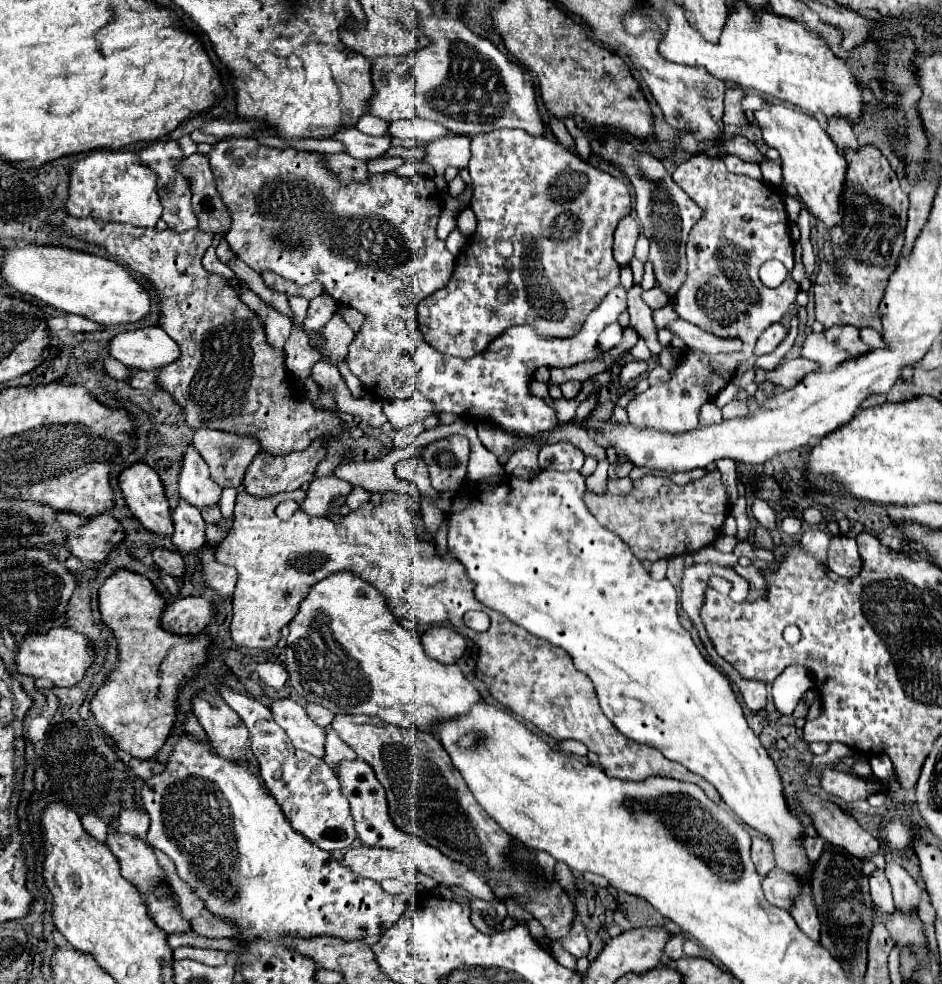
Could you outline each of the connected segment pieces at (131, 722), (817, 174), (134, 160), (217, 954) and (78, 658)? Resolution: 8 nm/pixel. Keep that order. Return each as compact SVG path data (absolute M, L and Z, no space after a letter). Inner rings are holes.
M120 569L100 587L102 621L114 631L120 649L120 663L108 675L104 687L92 699L96 723L116 745L138 759L152 759L172 735L180 689L196 677L208 659L212 639L208 635L174 635L162 627L166 599L148 577ZM164 679L164 701L158 701Z
M772 103L764 109L756 111L756 121L762 129L764 141L768 147L778 149L782 159L782 171L784 179L782 183L792 183L798 189L798 197L802 199L804 207L824 223L826 229L836 227L842 217L842 189L846 181L846 159L842 153L838 153L836 145L828 137L828 133L822 129L822 125L802 111L794 111L786 103Z
M96 151L72 165L68 213L74 217L100 217L136 227L156 227L163 207L156 189L157 176L134 151Z
M178 947L174 949L174 957L176 959L196 959L196 961L204 961L206 965L222 965L226 963L228 955L224 951L216 951L216 949L196 949L196 947Z
M68 627L50 629L46 635L26 637L24 643L20 643L20 649L16 651L18 673L40 679L52 679L58 687L72 687L80 683L92 661L94 661L94 643L86 635L76 633Z

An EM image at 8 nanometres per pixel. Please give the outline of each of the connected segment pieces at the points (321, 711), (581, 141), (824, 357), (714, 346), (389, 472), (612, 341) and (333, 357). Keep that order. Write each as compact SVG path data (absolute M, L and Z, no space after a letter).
M310 703L310 705L306 705L306 709L308 709L308 715L312 717L312 721L316 721L316 725L320 725L320 727L328 727L334 719L334 713L330 713L326 707Z
M572 117L564 119L564 123L566 123L566 129L570 131L570 135L576 139L576 153L578 153L584 161L590 161L590 157L592 157L592 149L590 149L590 141L588 141L588 137L576 127L576 123L574 123Z
M844 325L808 335L800 351L802 357L816 361L822 371L832 371L848 359L862 357L870 347L860 339L860 331L856 327Z
M684 319L670 323L670 327L690 345L690 349L698 349L704 353L736 353L742 349L742 343L738 339L720 339Z
M416 445L404 447L404 449L392 449L384 457L376 461L354 461L344 463L334 475L340 479L346 479L348 483L362 487L372 493L386 493L386 491L398 491L410 497L416 497L422 501L422 493L416 489L414 483L402 481L394 475L394 465L402 459L408 459L410 455L416 455Z
M618 323L607 326L600 334L598 347L602 352L608 351L619 343L623 335L623 328Z
M336 313L320 331L318 337L322 339L322 343L318 343L320 351L324 357L330 359L332 365L338 367L340 361L346 359L348 355L348 345L352 343L354 331L346 325L346 321Z

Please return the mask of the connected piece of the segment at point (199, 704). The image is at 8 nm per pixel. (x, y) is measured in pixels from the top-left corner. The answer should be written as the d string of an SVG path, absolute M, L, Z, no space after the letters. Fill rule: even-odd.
M200 693L200 697L192 701L192 711L204 727L216 755L234 763L244 763L248 759L250 733L230 705L208 693Z

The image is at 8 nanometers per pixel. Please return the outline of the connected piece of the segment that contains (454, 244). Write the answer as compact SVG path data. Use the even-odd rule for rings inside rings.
M454 227L454 231L448 235L446 247L448 247L448 251L450 251L452 255L458 255L460 249L464 247L464 237L462 237L462 233L458 231L458 227Z

